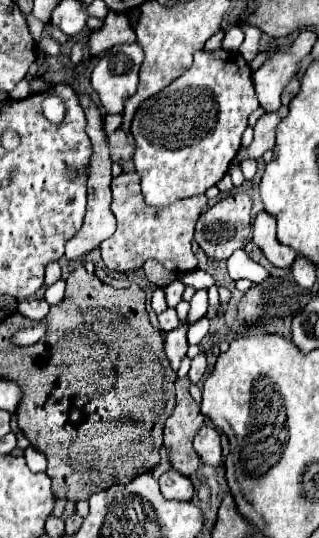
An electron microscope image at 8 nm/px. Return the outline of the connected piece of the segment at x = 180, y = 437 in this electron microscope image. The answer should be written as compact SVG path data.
M189 378L175 382L177 406L165 424L165 446L169 450L171 466L185 476L191 476L201 462L193 448L193 438L205 424L205 416L199 412L199 404L193 402L189 386Z

